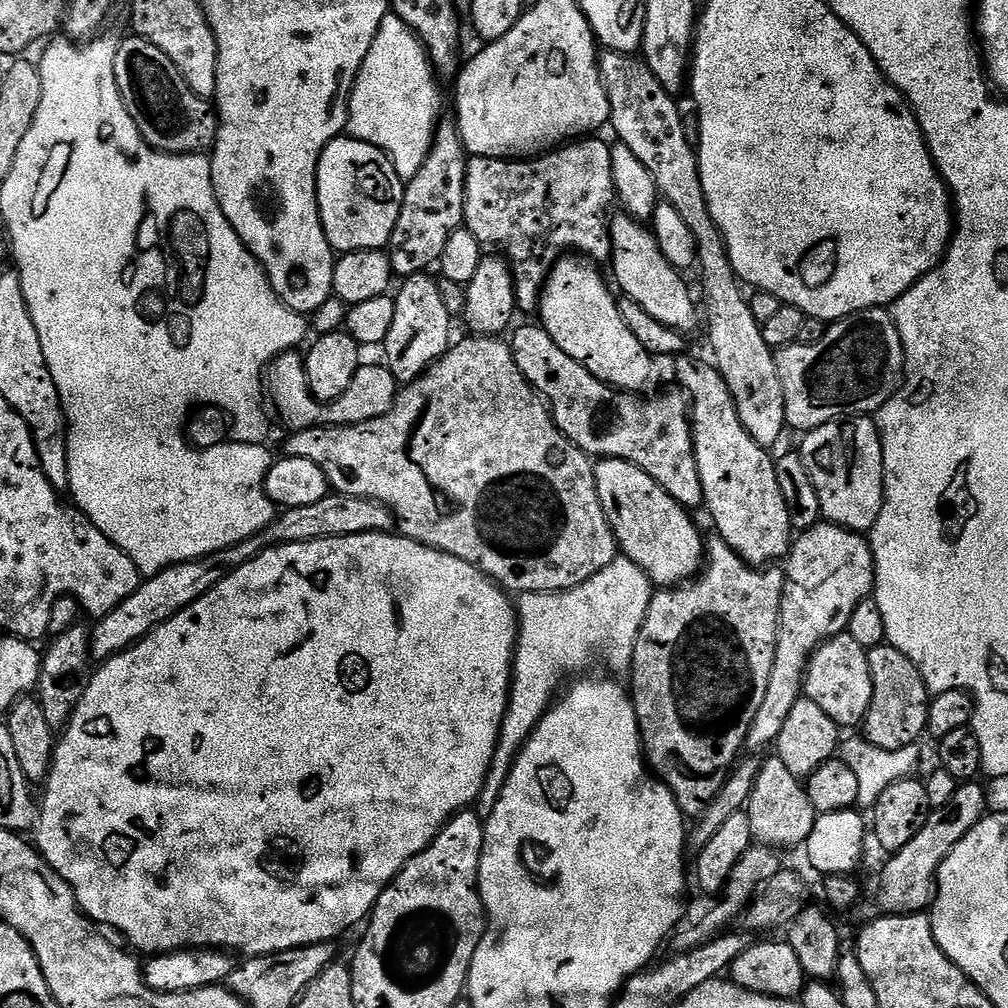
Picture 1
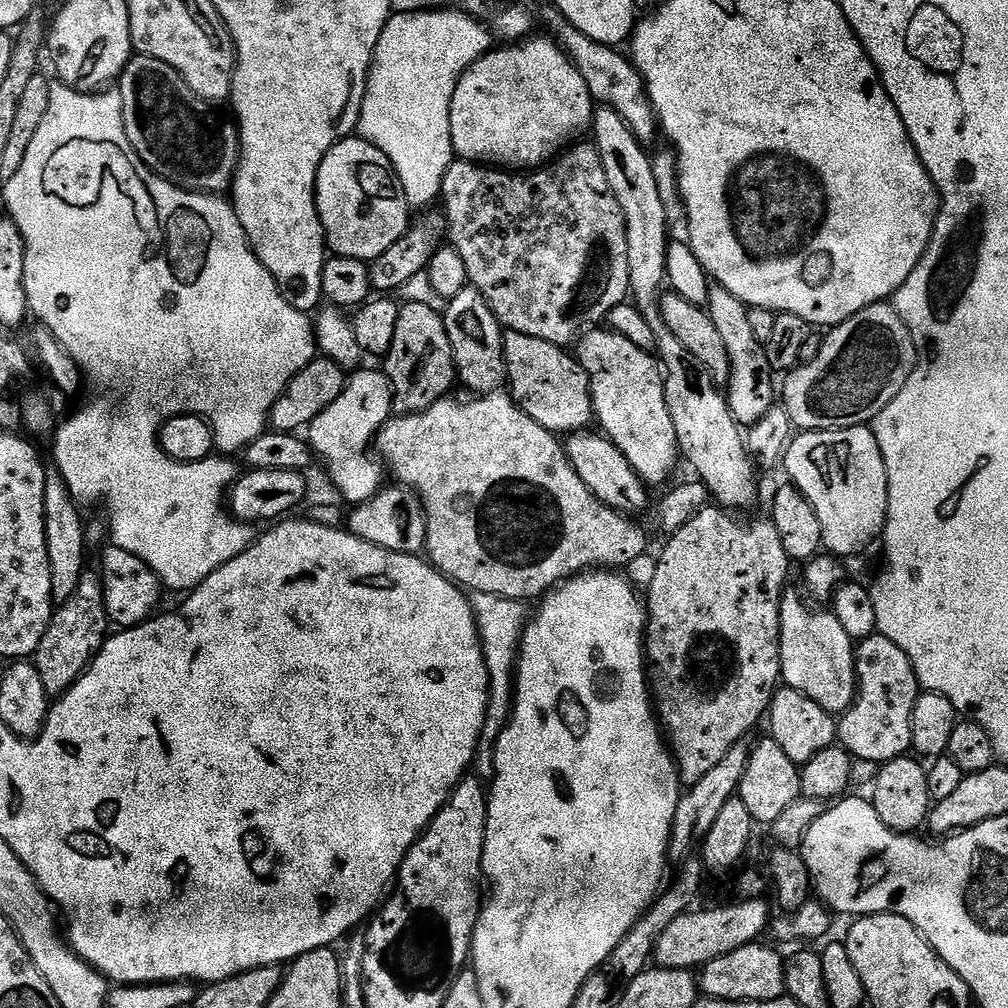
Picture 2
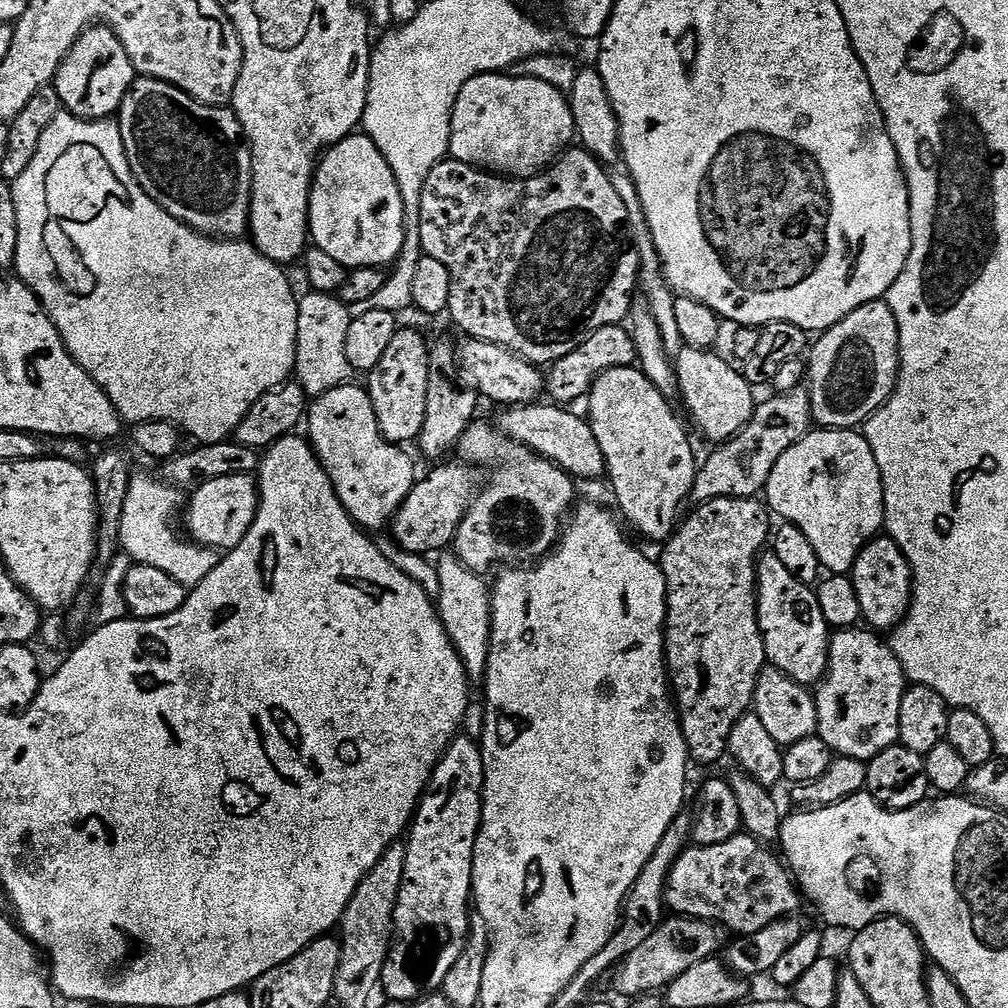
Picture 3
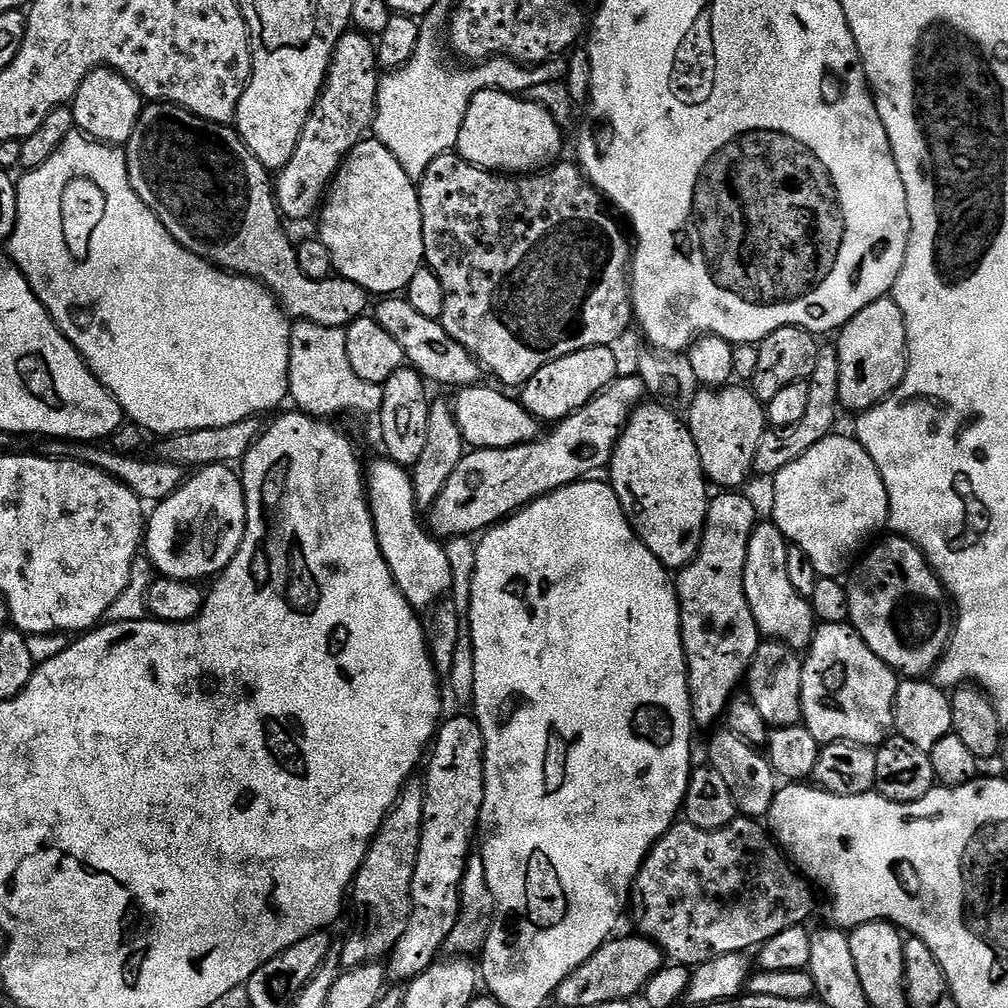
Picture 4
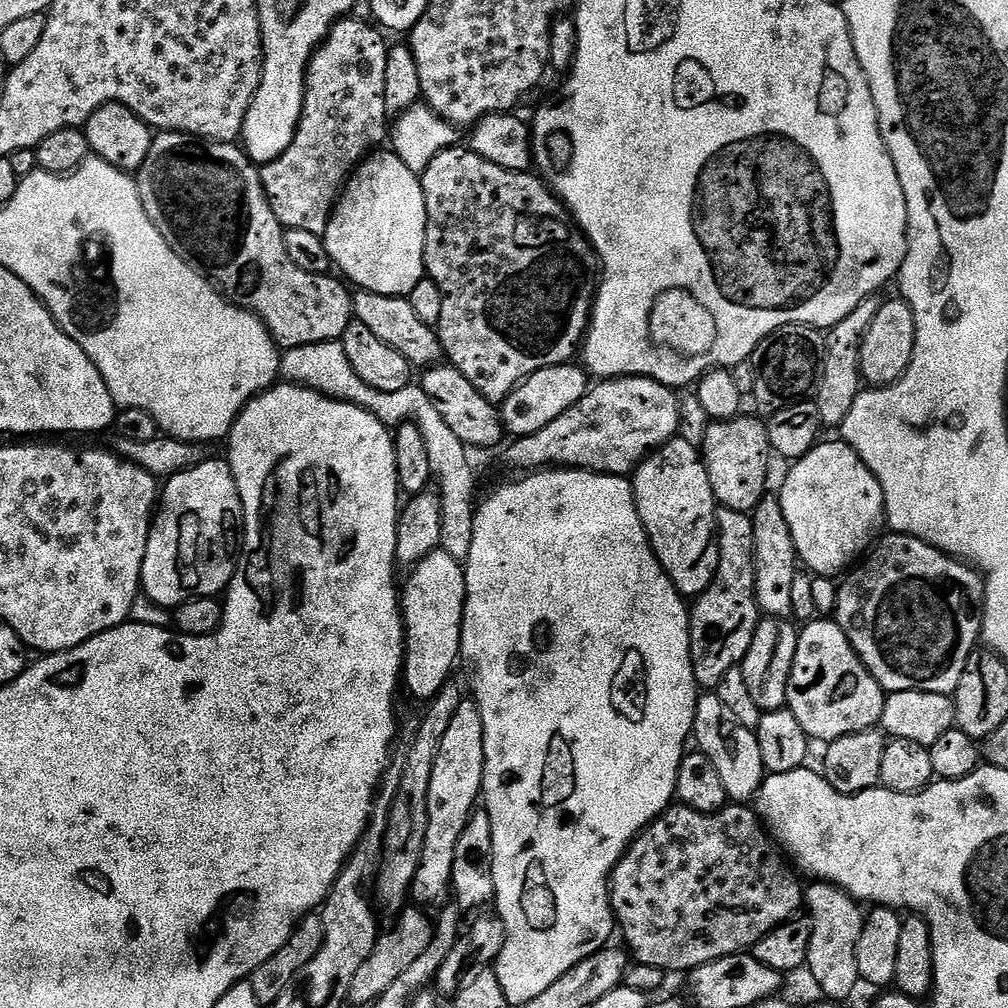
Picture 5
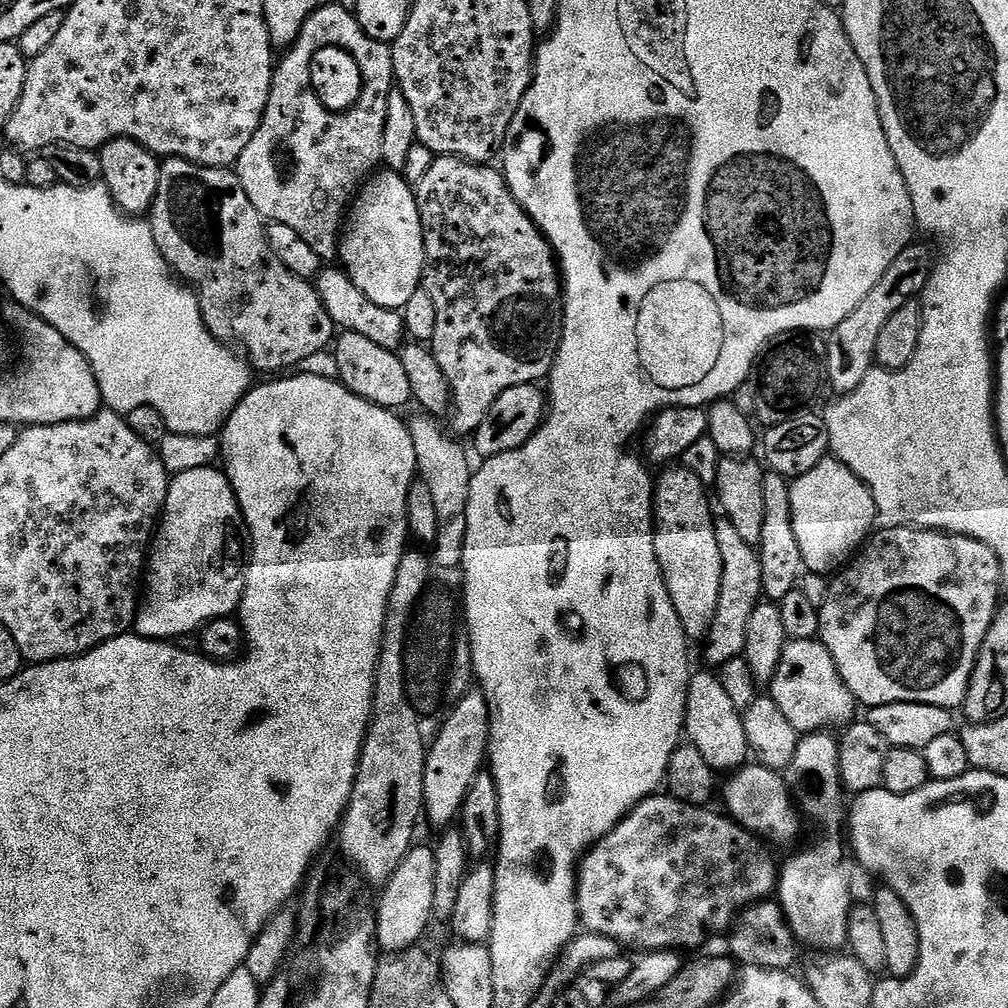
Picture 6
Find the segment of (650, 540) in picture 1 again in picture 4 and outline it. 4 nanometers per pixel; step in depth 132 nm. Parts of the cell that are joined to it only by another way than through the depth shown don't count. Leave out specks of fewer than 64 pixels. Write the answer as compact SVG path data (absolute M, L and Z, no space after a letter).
M473 386L461 388L455 393L454 411L456 414L456 425L462 434L465 445L469 449L478 448L509 448L518 446L536 439L541 435L541 421L524 409L519 399L503 396L501 389L484 388L485 386Z

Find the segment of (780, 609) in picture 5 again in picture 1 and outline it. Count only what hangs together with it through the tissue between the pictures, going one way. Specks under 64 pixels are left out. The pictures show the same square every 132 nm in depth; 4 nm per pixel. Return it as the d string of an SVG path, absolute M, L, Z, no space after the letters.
M846 634L834 637L821 644L808 662L808 670L804 673L803 695L809 700L818 702L826 714L841 729L847 730L863 725L866 714L870 710L872 697L872 679L870 678L870 662L868 653L854 638Z

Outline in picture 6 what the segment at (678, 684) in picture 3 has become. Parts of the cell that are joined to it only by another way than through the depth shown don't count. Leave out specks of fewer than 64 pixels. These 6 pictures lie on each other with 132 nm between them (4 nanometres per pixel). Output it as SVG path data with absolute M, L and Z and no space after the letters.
M716 520L718 550L722 553L722 590L718 594L718 610L707 636L703 637L705 665L719 666L730 662L735 656L743 656L746 646L746 626L750 623L750 614L762 602L762 566L759 551L747 544L738 530L734 530L731 520Z

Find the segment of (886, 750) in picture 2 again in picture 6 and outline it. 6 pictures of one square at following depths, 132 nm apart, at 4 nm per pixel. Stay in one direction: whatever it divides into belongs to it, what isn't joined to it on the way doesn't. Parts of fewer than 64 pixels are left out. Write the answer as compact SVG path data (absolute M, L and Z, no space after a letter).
M819 639L789 640L782 650L782 662L778 662L770 695L778 710L786 714L790 726L801 734L839 729L855 717L852 715L858 709L858 701L840 677L834 658L830 658L830 650L826 650Z

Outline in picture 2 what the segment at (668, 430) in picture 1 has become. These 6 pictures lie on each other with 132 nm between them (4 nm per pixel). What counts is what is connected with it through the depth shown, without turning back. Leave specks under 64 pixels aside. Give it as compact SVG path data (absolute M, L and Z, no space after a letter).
M509 331L504 332L502 347L510 395L523 412L538 422L538 426L557 434L571 434L587 429L593 423L592 387L575 355L568 353L567 356L564 353L567 351L559 344L542 342L542 338L530 338L530 334Z

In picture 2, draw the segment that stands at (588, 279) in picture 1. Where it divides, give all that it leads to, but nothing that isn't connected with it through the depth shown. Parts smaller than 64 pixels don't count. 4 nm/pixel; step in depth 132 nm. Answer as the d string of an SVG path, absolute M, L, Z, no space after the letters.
M585 331L574 344L574 355L584 367L584 372L588 375L588 384L592 387L595 423L600 423L603 435L612 440L614 446L618 446L618 450L622 450L626 462L630 462L630 466L639 474L641 480L649 486L655 486L675 470L676 460L678 461L674 418L670 418L670 406L666 406L661 365L654 359L651 351L634 346L634 342L618 335L617 332L603 331Z

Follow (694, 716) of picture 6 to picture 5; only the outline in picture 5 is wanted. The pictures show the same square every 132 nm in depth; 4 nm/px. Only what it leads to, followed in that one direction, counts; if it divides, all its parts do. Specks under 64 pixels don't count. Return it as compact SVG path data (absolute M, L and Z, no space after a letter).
M704 694L697 699L692 731L694 744L696 740L695 747L703 756L710 758L714 770L718 770L718 774L722 777L722 786L726 786L729 801L742 805L755 801L766 775L762 762L762 746L758 746L755 731L742 726L734 718L734 714L730 714L722 698L718 698L715 694Z

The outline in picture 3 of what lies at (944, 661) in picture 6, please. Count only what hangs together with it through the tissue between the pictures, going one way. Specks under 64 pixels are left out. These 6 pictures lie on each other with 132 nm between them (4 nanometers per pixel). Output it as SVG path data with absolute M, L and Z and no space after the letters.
M877 538L863 548L858 554L850 573L850 579L854 590L858 590L858 602L860 603L861 617L868 620L867 627L872 630L880 628L895 629L896 625L908 615L908 607L912 605L912 567L908 559L902 554L900 547L891 538Z

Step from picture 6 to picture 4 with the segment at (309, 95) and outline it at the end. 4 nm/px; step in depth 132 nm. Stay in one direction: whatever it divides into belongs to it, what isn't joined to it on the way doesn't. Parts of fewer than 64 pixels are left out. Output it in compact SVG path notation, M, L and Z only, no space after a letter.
M349 30L332 55L324 89L308 115L298 146L286 166L279 169L274 180L276 206L281 217L292 220L308 220L317 215L329 184L336 177L340 163L369 135L376 123L376 99L382 79L377 65L376 47L364 32Z

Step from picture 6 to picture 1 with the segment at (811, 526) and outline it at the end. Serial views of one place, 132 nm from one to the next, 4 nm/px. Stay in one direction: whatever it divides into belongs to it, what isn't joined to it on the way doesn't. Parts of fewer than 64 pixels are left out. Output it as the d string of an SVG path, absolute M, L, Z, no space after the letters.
M868 414L831 420L812 429L803 439L804 445L799 445L798 451L806 462L806 470L810 470L814 490L818 490L821 517L851 532L871 533L874 522L878 522L878 514L882 514L884 501L884 442L877 421Z

